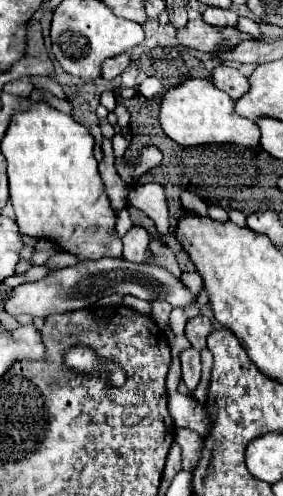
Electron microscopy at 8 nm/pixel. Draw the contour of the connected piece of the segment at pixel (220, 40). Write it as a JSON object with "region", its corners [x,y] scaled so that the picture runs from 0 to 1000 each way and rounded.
{"region":[[[668,40],[661,52],[625,65],[625,81],[647,93],[724,105],[724,109],[753,109],[781,93],[788,93],[788,101],[774,101],[774,105],[809,105],[837,89],[852,89],[859,81],[880,81],[880,77],[887,77],[880,69],[859,69],[837,56],[767,56],[717,40]]]}

